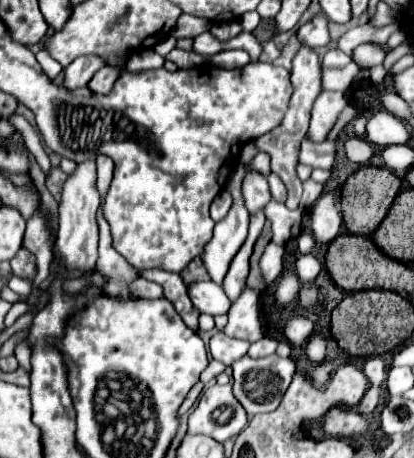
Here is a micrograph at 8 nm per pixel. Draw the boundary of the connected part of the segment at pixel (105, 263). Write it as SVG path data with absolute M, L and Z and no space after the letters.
M101 211L97 215L97 223L99 223L99 261L97 261L97 269L99 273L103 273L107 277L107 285L103 289L103 293L107 297L113 297L117 301L125 301L125 299L137 299L129 293L127 285L137 279L137 269L127 265L127 261L123 261L123 257L113 249L111 245L111 233L109 233L109 225L103 219Z

